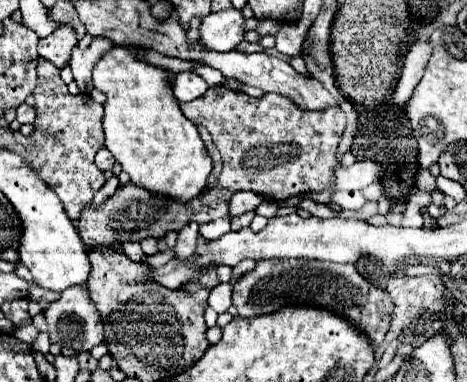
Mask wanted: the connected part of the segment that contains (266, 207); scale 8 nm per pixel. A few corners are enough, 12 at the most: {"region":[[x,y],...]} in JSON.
{"region":[[264,200],[256,212],[266,218],[274,218],[280,204]]}

